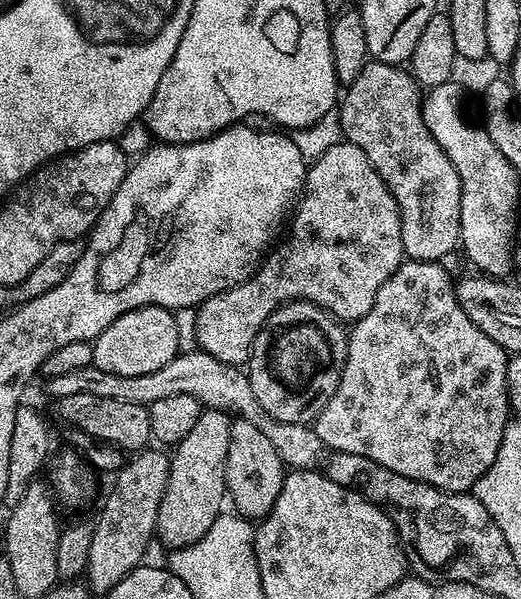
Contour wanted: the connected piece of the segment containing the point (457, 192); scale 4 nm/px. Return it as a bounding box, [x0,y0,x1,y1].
[339,61,461,261]

